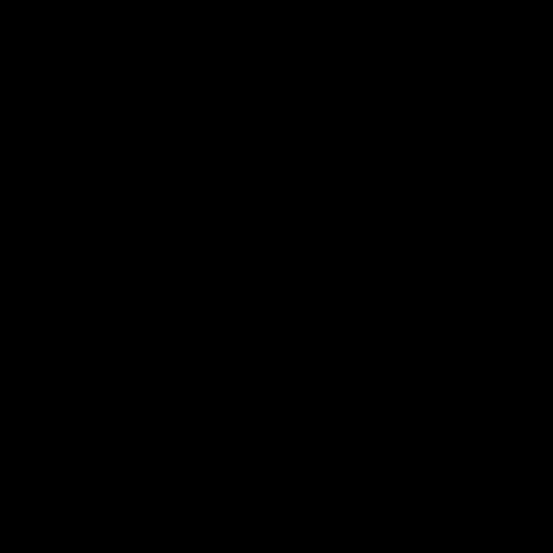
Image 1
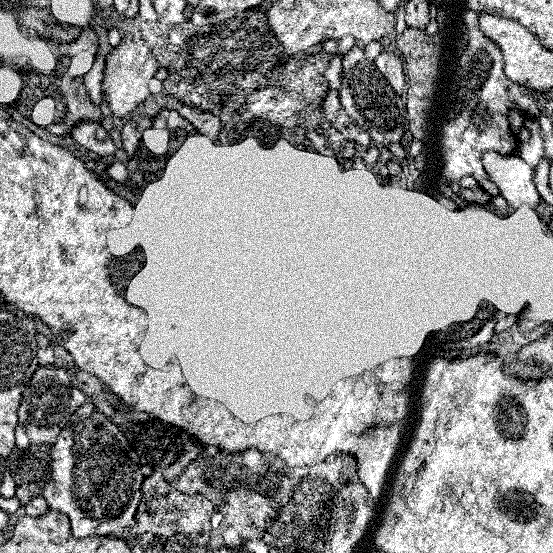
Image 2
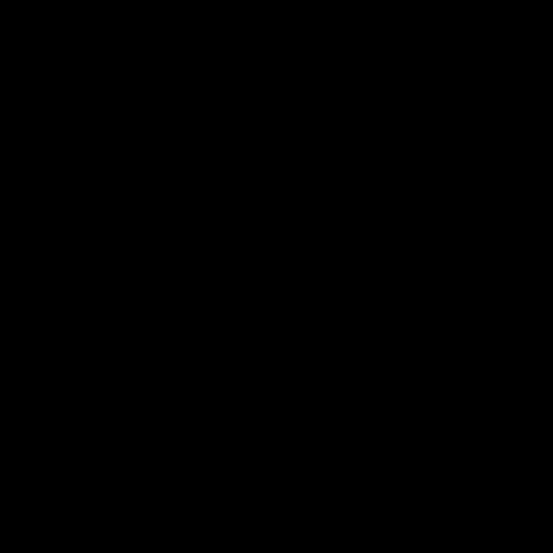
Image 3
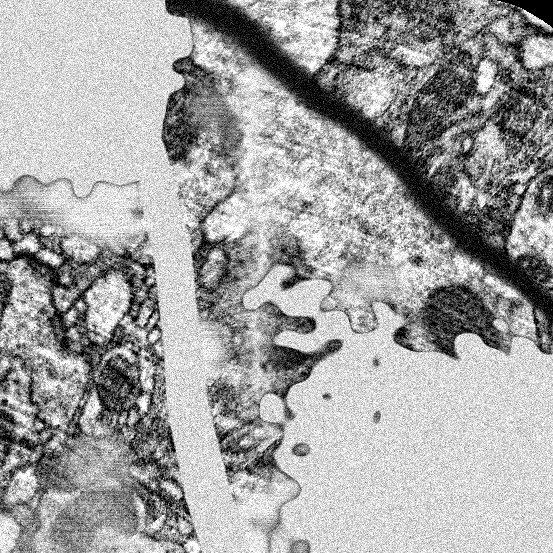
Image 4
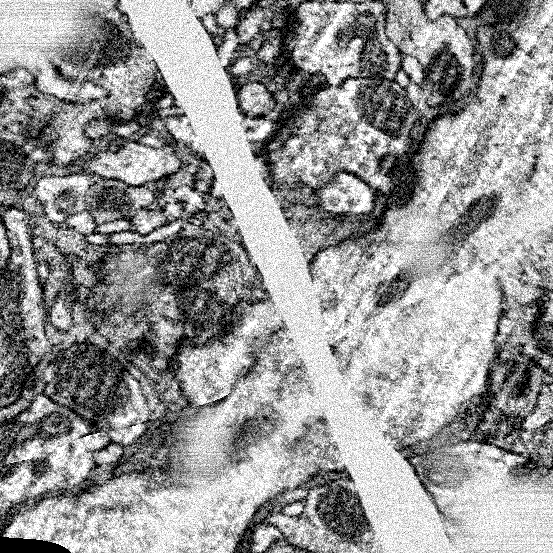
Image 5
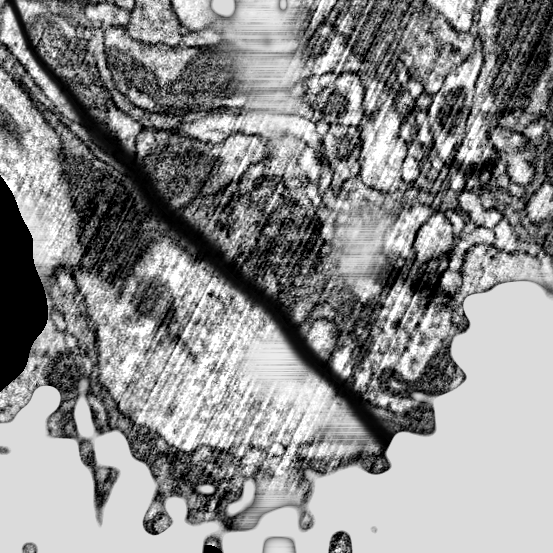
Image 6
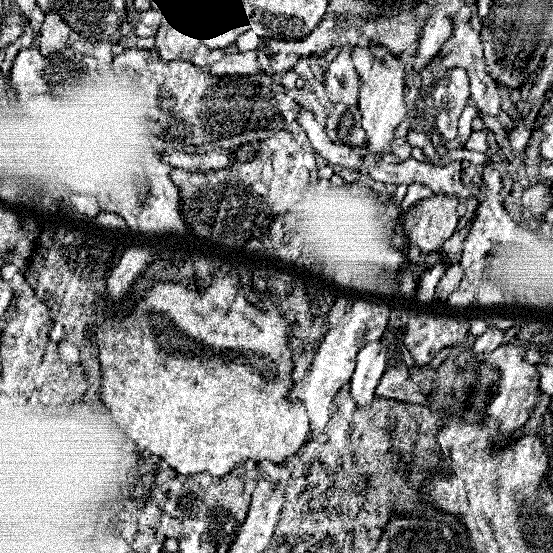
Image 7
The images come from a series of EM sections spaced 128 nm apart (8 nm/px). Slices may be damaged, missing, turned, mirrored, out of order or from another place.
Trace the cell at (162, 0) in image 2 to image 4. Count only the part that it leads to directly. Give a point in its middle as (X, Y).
(193, 546)

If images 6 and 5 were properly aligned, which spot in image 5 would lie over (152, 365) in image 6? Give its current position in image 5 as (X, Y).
(395, 405)

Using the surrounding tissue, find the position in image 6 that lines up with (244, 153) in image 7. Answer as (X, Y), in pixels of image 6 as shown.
(223, 124)

